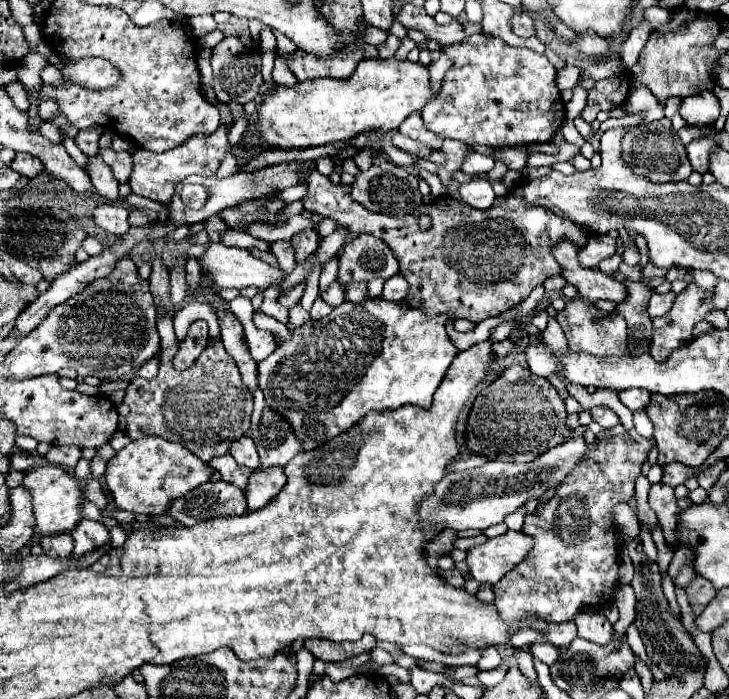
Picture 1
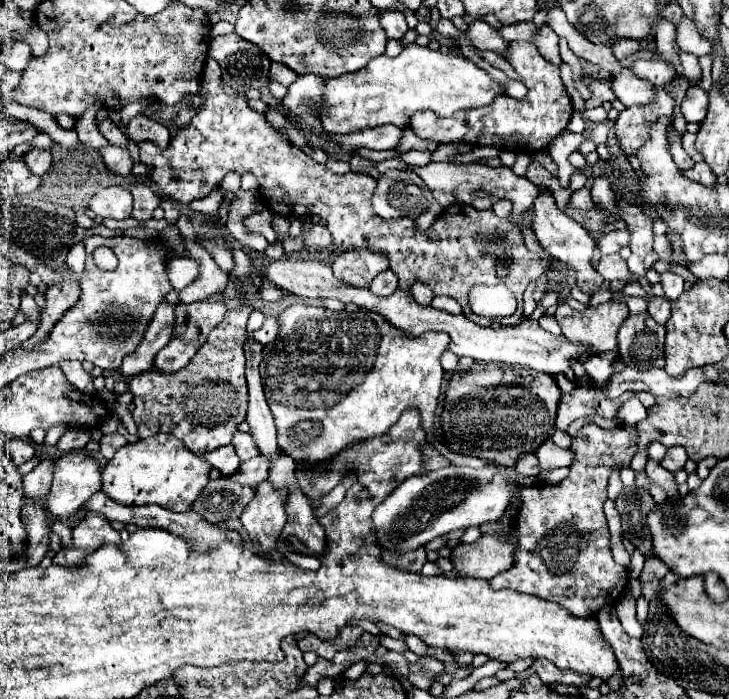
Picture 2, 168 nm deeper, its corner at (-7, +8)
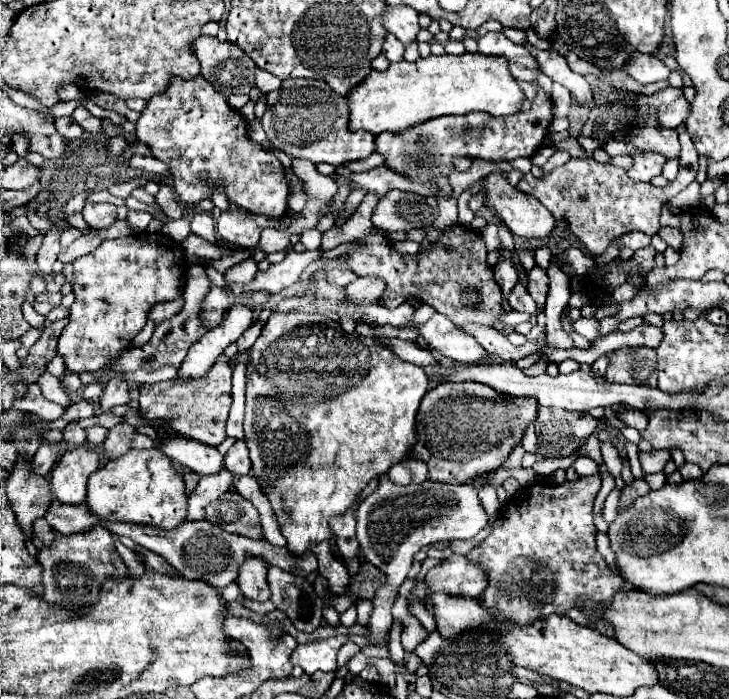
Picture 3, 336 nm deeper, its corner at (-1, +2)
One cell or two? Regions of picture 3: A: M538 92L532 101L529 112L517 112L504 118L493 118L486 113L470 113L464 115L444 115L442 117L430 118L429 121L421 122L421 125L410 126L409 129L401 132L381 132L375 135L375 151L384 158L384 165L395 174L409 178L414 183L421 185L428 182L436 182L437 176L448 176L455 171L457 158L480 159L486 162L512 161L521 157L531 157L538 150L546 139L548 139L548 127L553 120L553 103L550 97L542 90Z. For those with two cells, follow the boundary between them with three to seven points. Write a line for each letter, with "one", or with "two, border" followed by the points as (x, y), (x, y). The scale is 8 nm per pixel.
A: one

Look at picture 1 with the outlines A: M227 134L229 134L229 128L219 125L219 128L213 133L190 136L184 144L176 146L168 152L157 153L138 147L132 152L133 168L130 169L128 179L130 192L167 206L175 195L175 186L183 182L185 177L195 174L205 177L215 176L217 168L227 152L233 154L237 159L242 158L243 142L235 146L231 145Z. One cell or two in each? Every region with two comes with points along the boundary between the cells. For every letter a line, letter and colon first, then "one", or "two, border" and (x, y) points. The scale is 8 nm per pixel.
A: one

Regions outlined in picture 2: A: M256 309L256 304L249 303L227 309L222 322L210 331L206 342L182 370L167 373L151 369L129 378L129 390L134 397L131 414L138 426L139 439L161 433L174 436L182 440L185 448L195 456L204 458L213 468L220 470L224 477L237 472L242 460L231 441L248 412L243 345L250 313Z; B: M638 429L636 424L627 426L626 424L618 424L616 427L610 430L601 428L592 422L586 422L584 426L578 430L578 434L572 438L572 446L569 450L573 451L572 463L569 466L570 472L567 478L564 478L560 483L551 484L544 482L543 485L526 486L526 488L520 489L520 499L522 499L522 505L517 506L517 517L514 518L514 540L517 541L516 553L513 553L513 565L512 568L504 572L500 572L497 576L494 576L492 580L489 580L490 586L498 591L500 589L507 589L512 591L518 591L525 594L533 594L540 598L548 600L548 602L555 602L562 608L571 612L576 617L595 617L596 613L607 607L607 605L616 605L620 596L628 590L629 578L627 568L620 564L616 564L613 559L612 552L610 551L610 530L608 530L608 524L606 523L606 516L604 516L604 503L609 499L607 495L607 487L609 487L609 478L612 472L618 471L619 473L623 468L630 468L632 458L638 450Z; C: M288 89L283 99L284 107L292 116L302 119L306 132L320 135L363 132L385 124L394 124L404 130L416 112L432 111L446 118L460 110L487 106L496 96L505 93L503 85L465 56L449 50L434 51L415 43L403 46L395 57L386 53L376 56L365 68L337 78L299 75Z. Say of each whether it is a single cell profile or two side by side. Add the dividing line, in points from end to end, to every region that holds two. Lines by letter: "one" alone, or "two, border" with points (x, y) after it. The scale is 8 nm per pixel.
A: two, border (230, 443), (216, 447), (201, 457)
B: one
C: two, border (325, 77), (318, 105), (314, 109), (324, 134)

